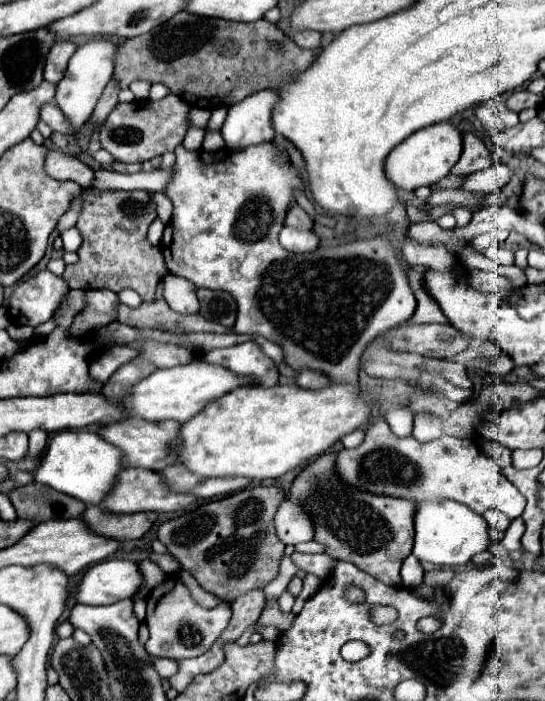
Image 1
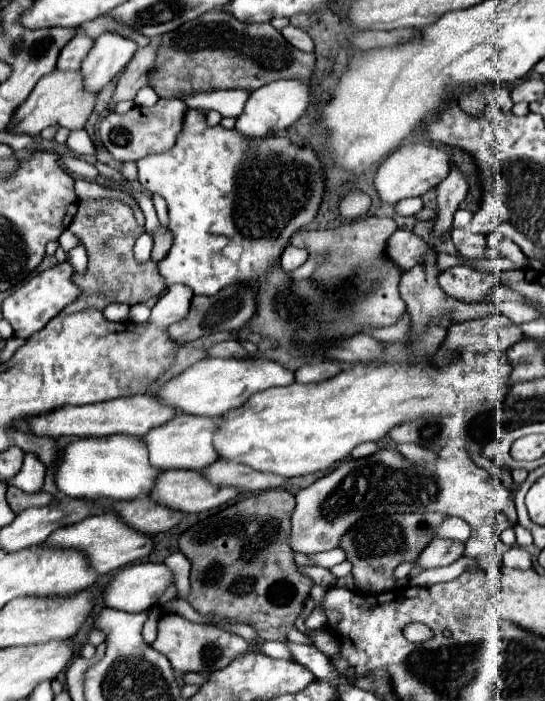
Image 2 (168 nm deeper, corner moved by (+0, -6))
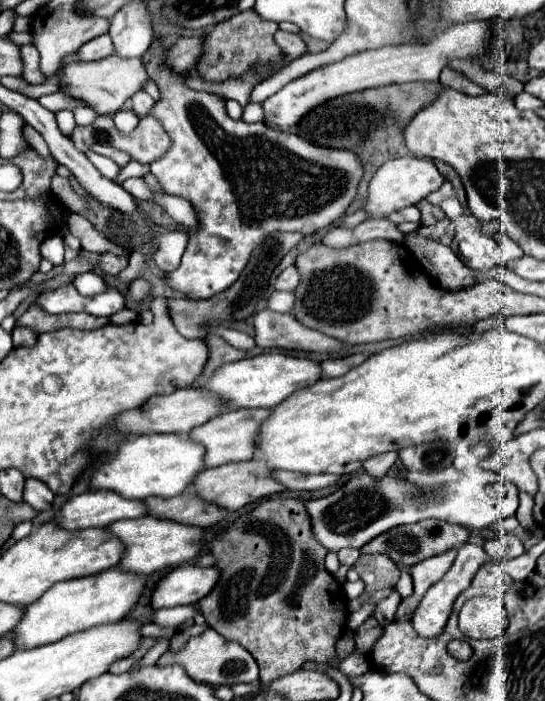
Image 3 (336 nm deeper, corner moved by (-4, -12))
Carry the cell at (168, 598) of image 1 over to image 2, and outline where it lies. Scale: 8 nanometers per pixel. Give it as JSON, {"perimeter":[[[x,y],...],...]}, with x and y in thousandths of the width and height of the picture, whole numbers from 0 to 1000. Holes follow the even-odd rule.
{"perimeter":[[[303,876],[292,884],[292,904],[288,904],[288,913],[277,922],[284,927],[292,927],[295,933],[306,933],[306,939],[314,942],[317,956],[325,961],[343,961],[343,959],[391,961],[398,956],[417,953],[428,942],[442,939],[446,933],[453,933],[461,927],[457,916],[446,913],[442,907],[402,899],[394,893],[347,887],[343,882],[336,882],[328,876]]]}

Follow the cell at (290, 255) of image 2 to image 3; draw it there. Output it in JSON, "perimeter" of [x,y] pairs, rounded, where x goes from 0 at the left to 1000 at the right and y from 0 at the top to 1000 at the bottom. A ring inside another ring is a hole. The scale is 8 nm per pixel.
{"perimeter":[[[538,379],[523,382],[512,394],[508,394],[508,402],[505,402],[505,414],[538,414],[545,411],[549,405],[549,385]]]}

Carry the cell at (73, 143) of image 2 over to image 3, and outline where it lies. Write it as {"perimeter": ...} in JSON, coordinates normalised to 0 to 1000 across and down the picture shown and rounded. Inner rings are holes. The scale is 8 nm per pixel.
{"perimeter":[[[156,217],[156,223],[167,228],[167,234],[193,251],[193,254],[211,254],[215,248],[218,248],[218,237],[207,231],[207,228],[200,228],[200,225],[193,225],[193,223],[185,223],[185,220],[174,220],[174,217]]]}

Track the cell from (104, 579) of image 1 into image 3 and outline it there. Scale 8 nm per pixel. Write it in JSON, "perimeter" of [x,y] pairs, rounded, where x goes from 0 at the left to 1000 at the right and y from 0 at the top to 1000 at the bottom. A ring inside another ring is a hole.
{"perimeter":[[[350,805],[310,813],[277,845],[277,867],[310,867],[332,862],[361,862],[402,825],[398,810],[361,810]]]}

